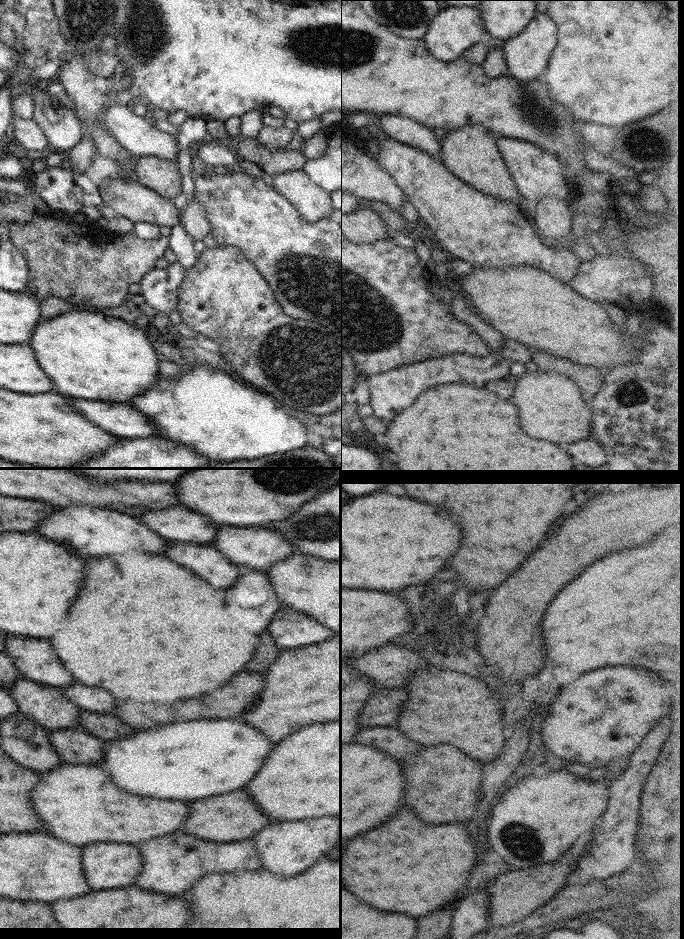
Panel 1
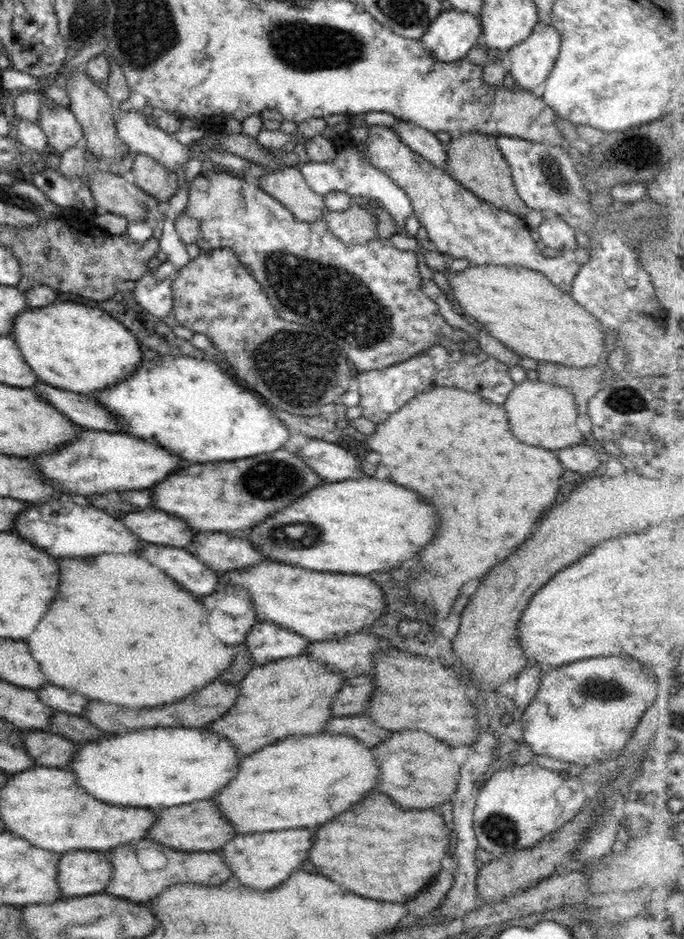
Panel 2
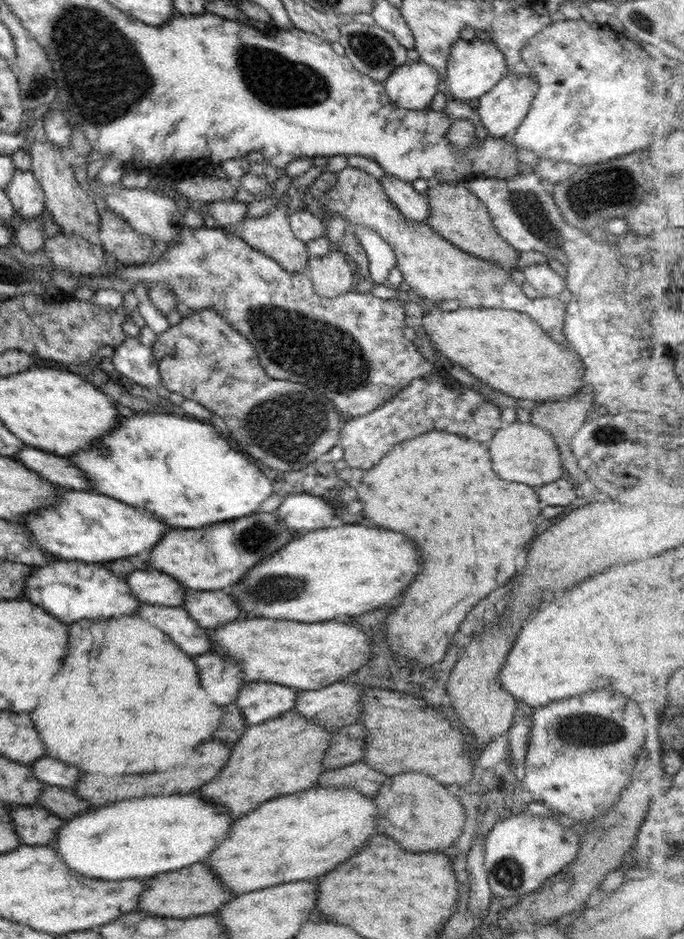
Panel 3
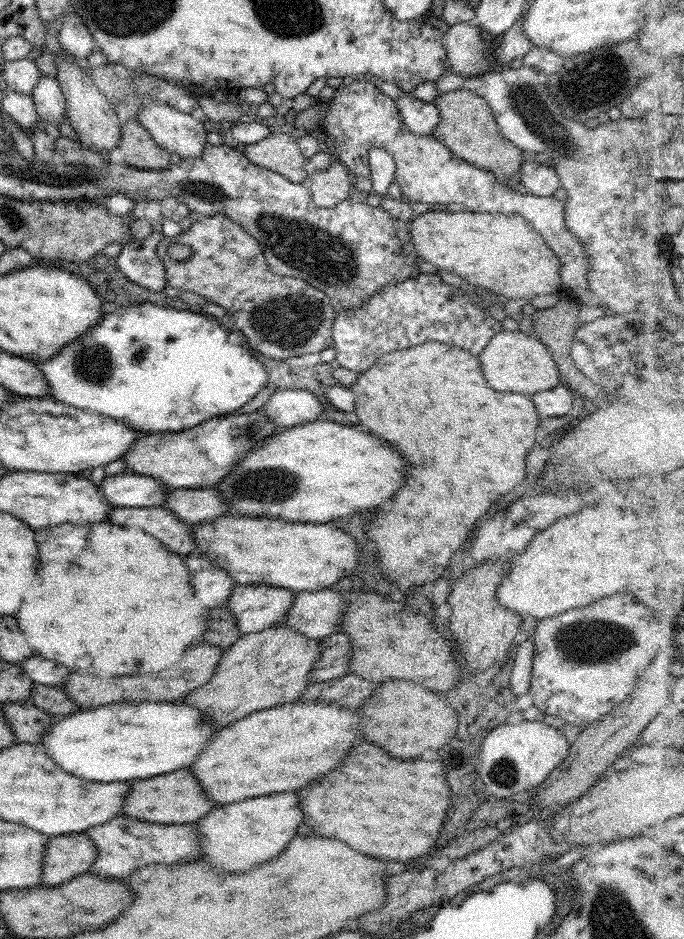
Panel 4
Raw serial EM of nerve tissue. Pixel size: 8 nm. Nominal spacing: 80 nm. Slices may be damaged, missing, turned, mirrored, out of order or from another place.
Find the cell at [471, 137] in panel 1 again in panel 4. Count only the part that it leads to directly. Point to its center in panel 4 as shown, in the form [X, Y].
[465, 124]

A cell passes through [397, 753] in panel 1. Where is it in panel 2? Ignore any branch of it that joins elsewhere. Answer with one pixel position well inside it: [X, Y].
[363, 728]

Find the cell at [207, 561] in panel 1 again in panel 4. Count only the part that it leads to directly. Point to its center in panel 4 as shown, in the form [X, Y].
[175, 536]

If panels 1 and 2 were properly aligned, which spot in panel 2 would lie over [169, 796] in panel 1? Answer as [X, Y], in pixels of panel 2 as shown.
[150, 802]

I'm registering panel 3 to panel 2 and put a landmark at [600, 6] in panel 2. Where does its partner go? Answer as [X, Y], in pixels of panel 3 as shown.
[575, 42]

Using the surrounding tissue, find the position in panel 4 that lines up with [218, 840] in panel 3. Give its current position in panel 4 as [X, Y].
[215, 745]

